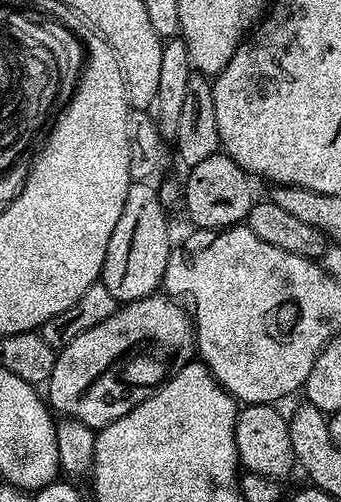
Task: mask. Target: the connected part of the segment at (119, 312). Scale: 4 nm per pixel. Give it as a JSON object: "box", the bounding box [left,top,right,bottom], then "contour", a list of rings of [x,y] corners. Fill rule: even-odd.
{"box":[45,294,181,430],"contour":[[[166,294],[146,296],[123,304],[116,307],[115,312],[105,318],[105,322],[97,322],[97,326],[85,330],[85,334],[77,334],[69,346],[58,349],[53,374],[45,385],[48,405],[60,417],[79,420],[96,430],[129,414],[133,406],[143,401],[142,393],[124,383],[118,371],[110,372],[110,368],[114,369],[117,364],[114,356],[142,339],[170,339],[169,320],[176,321],[181,314],[181,309],[175,304],[178,303]]]}

